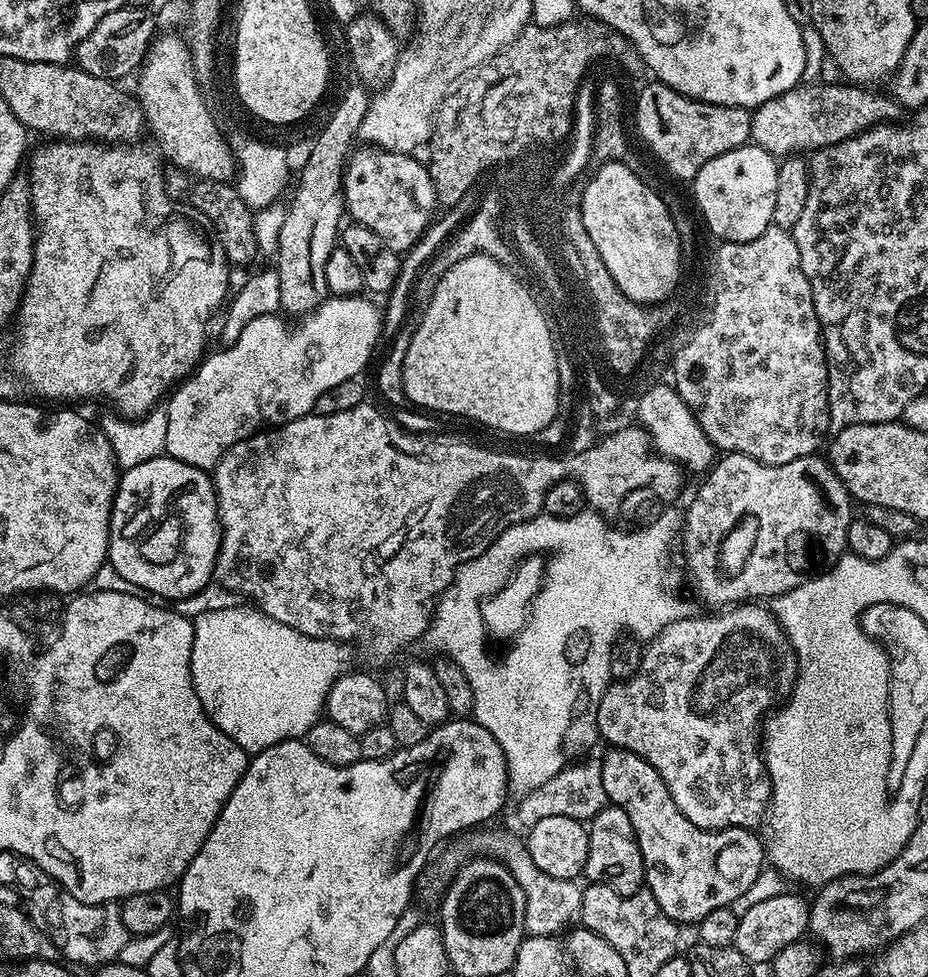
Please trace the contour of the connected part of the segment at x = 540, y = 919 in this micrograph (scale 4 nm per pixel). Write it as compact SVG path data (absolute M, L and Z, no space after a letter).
M488 826L483 830L471 833L468 844L476 848L475 855L480 858L491 858L507 866L510 874L522 886L522 894L526 898L526 914L524 915L524 931L528 936L555 936L580 924L582 910L582 888L576 880L550 878L550 874L542 874L538 866L534 866L534 858L530 858L527 843L520 840L512 832L503 832L500 828Z

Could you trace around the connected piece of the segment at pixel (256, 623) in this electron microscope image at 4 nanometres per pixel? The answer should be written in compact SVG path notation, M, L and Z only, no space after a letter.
M241 606L234 609L212 610L210 613L203 613L194 620L192 629L194 630L192 681L194 682L194 690L204 707L204 713L211 718L214 726L218 726L218 730L222 730L222 734L226 734L234 742L238 742L238 746L242 746L244 751L249 754L266 750L283 740L307 737L310 726L317 724L325 715L324 703L330 694L330 686L334 686L336 679L349 671L351 665L348 663L352 660L352 652L348 649L351 647L347 643L339 640L319 640L313 636L303 636L298 630L294 630L274 618L270 618L265 612L260 611L255 606Z

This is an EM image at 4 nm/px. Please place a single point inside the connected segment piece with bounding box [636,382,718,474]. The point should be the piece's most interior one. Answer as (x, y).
(673, 431)

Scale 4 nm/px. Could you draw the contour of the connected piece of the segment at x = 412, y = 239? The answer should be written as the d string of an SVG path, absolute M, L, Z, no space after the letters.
M361 147L361 152L353 153L344 171L344 207L347 215L355 223L366 226L366 230L374 230L390 250L407 254L424 236L428 223L432 220L432 211L438 208L436 191L432 175L423 163L419 164L415 155L407 152L391 152L385 148Z

